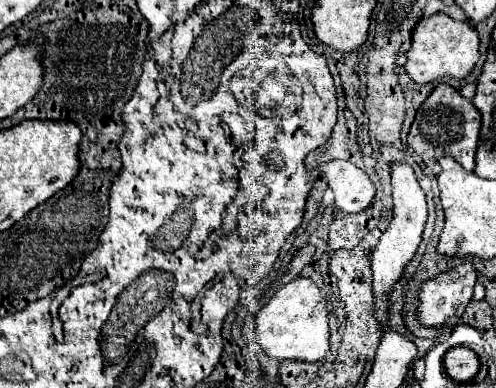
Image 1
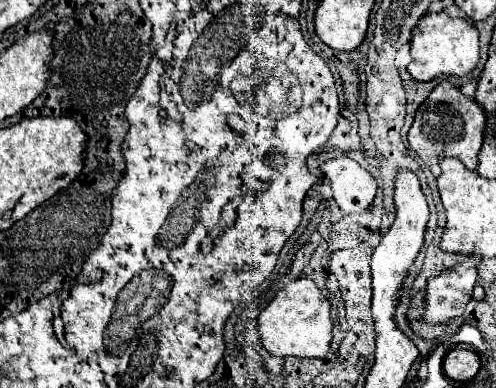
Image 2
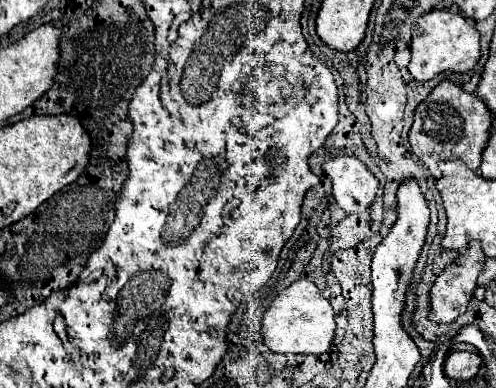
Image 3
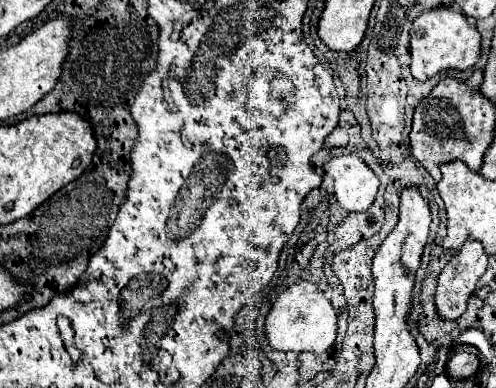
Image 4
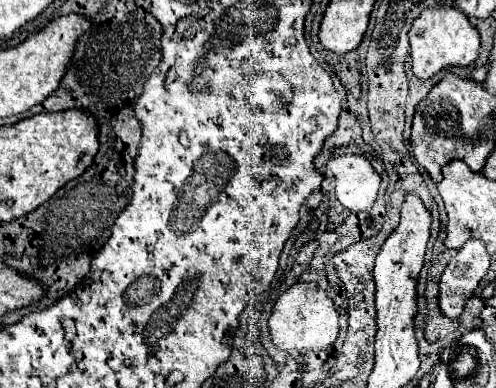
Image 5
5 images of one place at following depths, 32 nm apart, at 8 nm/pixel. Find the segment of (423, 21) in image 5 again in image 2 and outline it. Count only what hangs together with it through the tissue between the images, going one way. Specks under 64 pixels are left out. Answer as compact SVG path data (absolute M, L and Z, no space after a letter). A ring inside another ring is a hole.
M446 12L426 14L412 30L412 62L406 66L416 82L428 82L438 76L466 76L478 64L478 30L464 18L450 18Z

